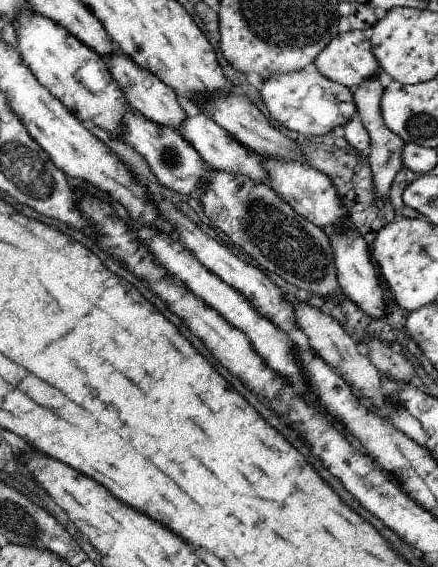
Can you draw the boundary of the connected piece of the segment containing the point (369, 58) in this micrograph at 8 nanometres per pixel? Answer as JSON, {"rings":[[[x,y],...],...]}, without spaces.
{"rings":[[[358,29],[335,36],[314,64],[323,77],[349,89],[375,76],[380,68],[370,41]]]}

